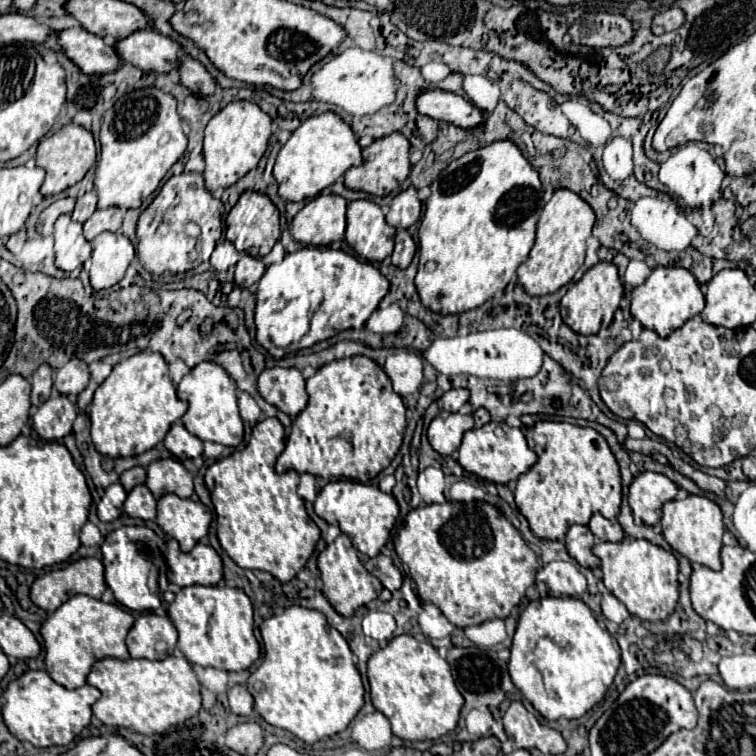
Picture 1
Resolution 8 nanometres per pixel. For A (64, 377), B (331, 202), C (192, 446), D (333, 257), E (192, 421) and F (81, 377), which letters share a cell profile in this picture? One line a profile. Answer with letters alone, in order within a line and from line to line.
A F
B
C
D
E

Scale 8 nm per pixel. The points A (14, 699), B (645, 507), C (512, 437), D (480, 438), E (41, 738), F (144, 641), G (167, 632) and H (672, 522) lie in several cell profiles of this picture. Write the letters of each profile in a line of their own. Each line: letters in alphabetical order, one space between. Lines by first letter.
A E
B
C D
F G
H

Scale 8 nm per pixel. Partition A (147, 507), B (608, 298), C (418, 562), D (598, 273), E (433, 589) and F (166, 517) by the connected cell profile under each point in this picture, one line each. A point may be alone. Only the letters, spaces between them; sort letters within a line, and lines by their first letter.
A
B D
C E
F

